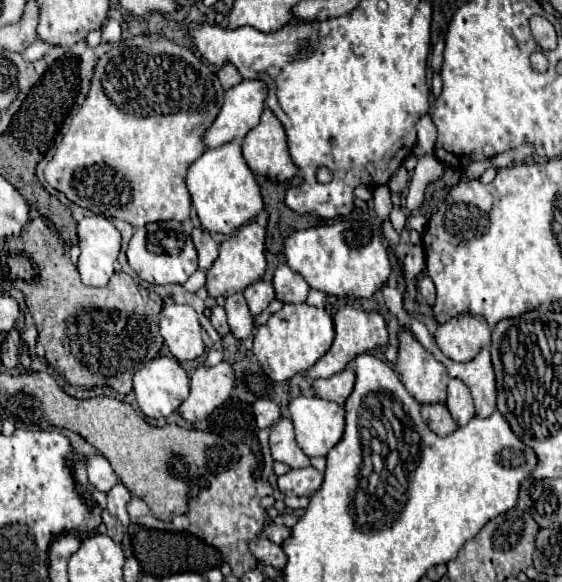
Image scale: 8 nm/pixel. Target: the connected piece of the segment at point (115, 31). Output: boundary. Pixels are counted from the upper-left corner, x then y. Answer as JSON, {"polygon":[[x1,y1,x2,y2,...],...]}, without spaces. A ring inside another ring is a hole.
{"polygon":[[109,18,109,20,105,22,105,26,101,28,101,40,103,40,103,42,111,42,111,44,119,42,119,40,121,40,121,24,119,24,117,20]]}

